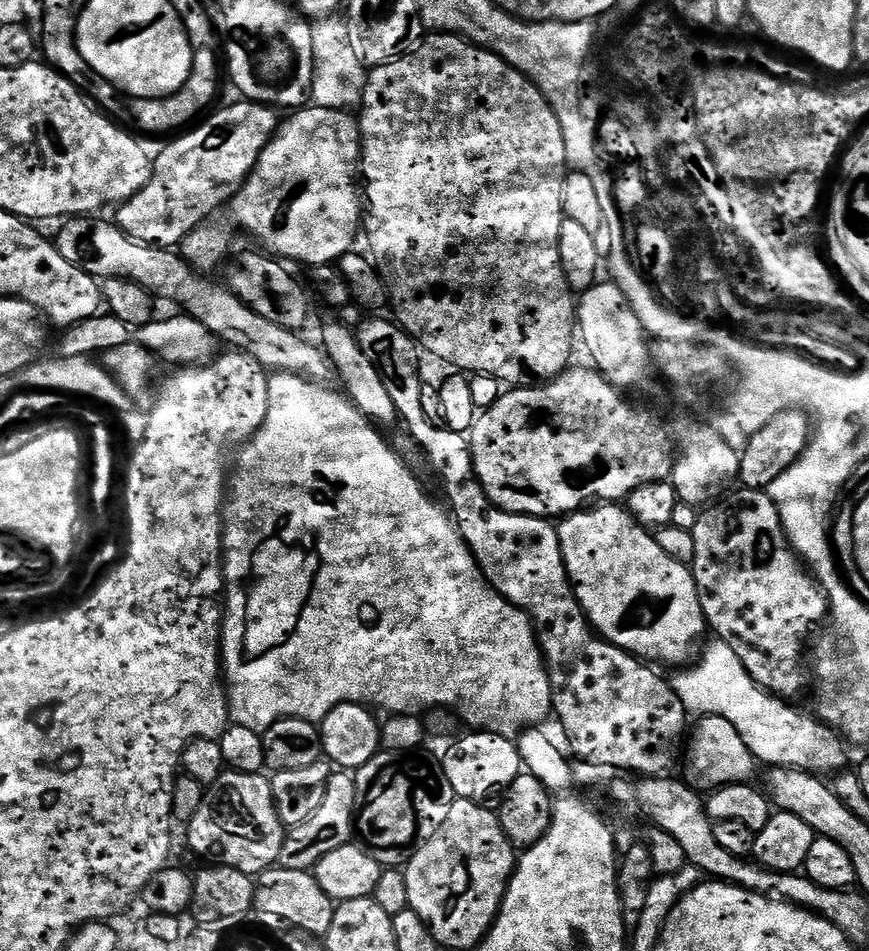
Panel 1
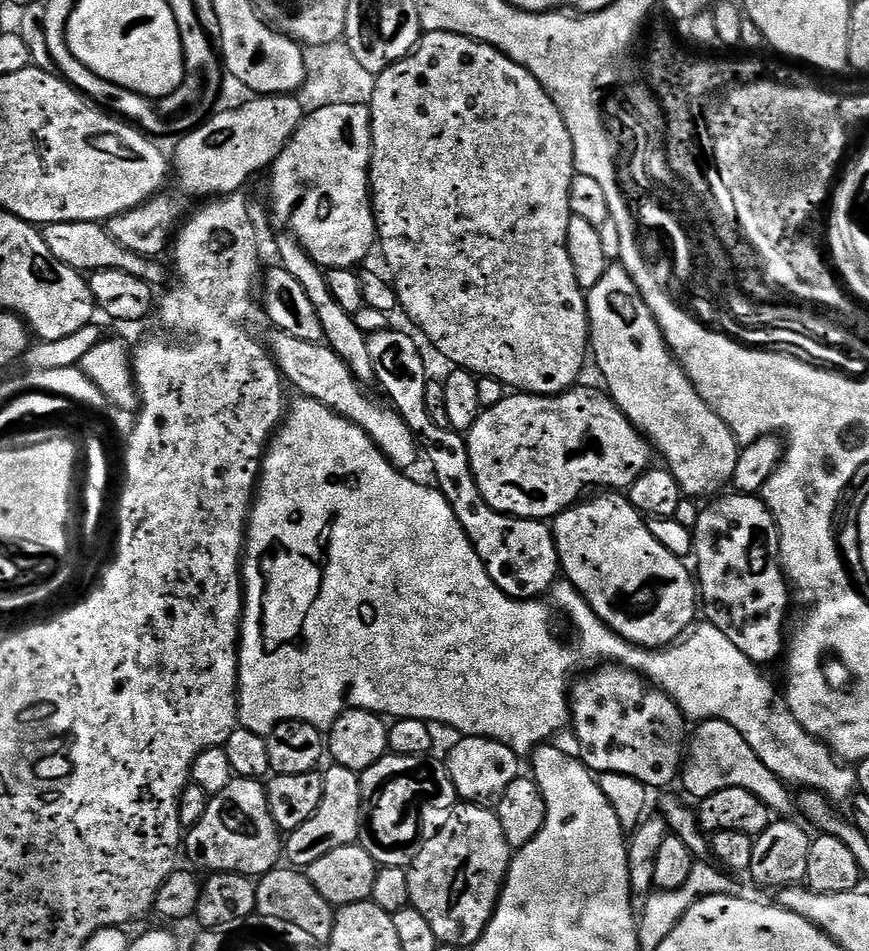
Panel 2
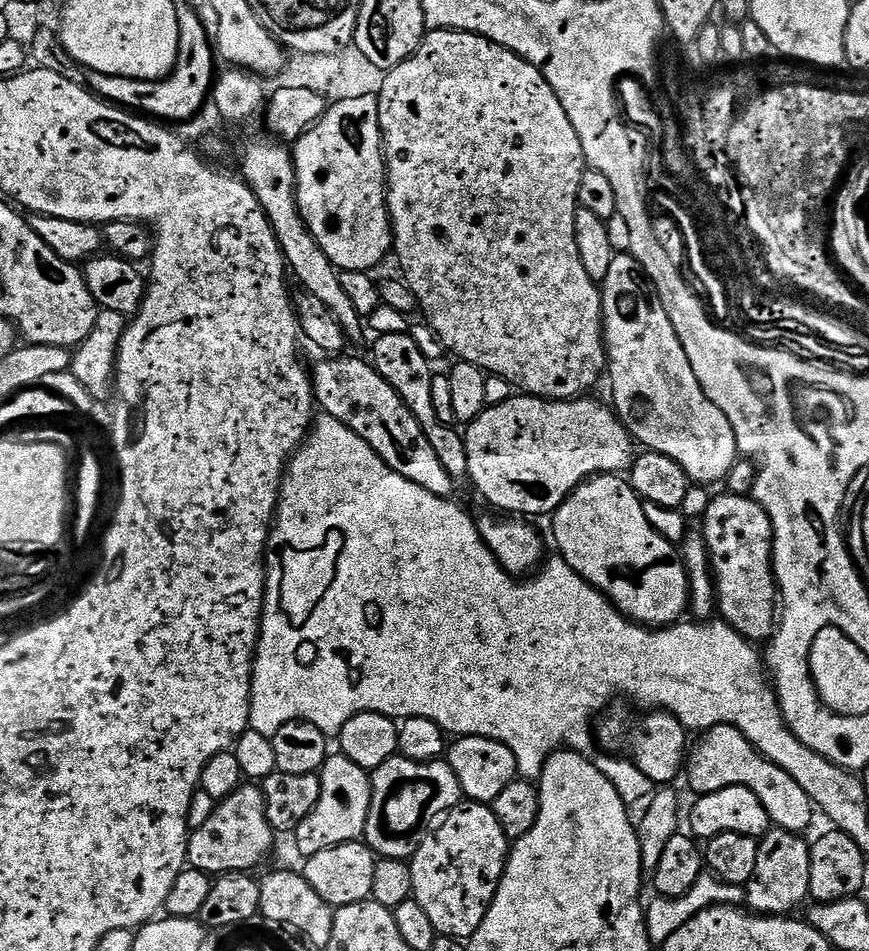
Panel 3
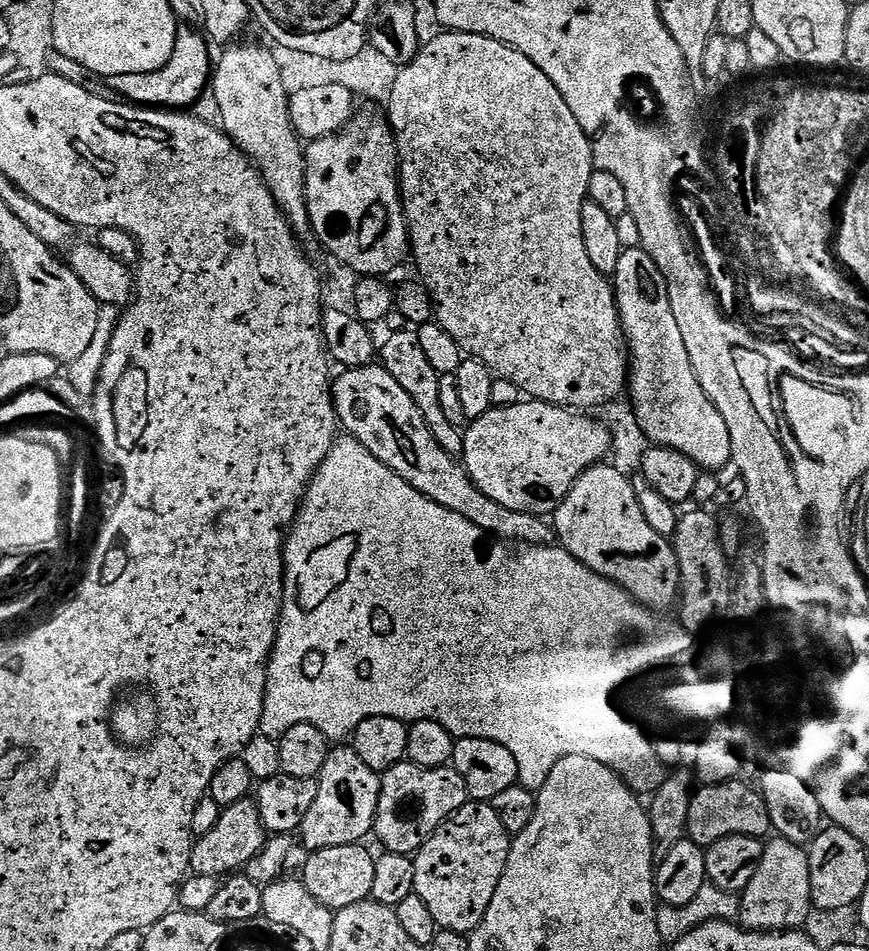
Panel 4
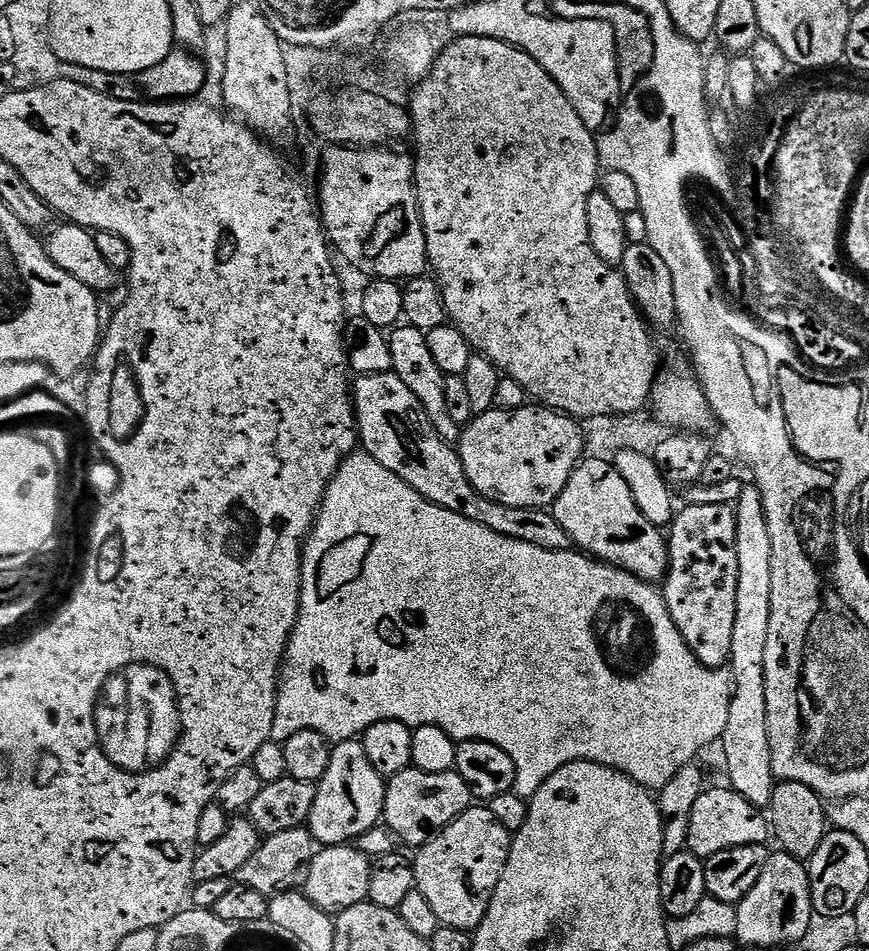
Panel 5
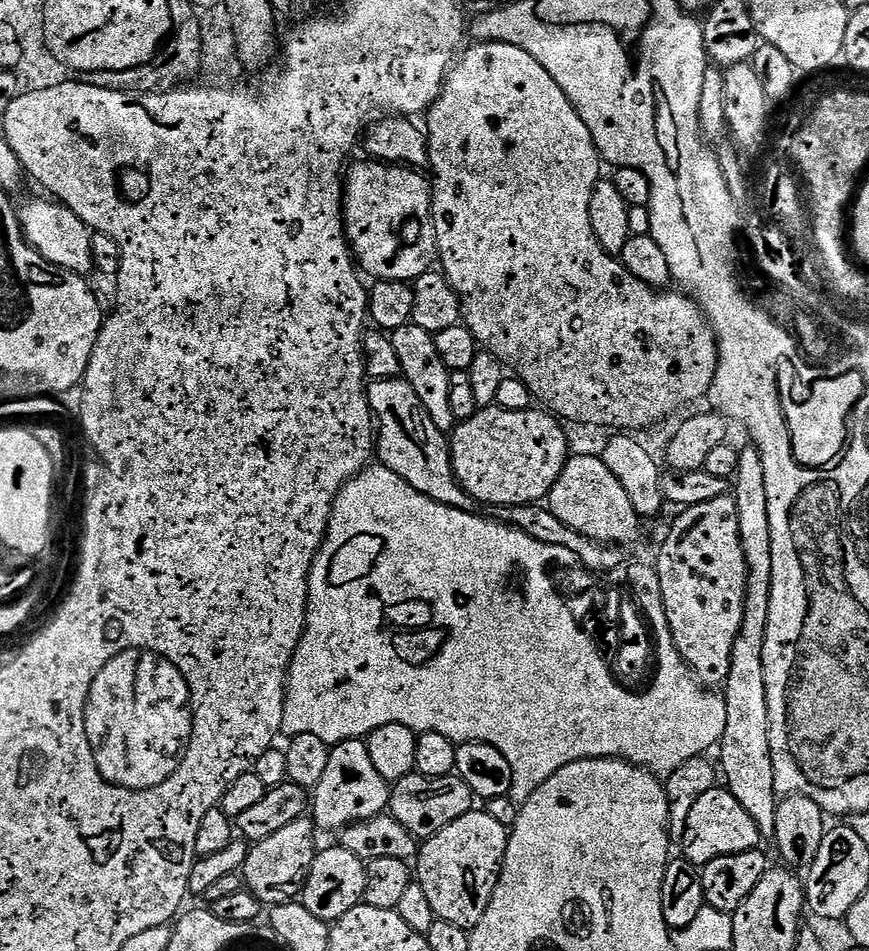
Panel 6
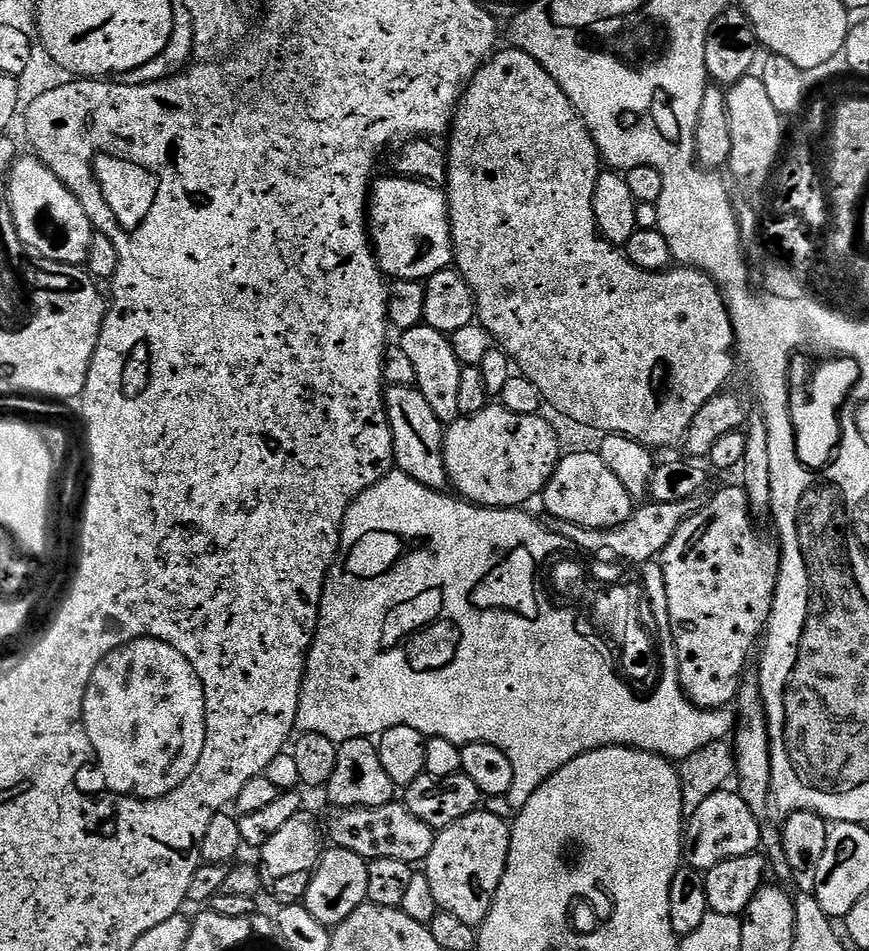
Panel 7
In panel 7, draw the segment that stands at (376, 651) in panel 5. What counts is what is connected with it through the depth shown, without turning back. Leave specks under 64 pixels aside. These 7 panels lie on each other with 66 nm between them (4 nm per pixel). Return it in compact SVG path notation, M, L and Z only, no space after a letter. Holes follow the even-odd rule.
M393 470L384 476L374 486L370 486L363 492L360 497L352 501L352 505L348 507L348 513L344 519L344 524L340 528L340 552L336 561L332 564L332 569L328 572L328 577L324 580L324 589L322 590L322 598L320 599L320 617L318 618L318 626L316 633L312 639L312 645L308 651L308 659L304 662L304 685L300 691L300 701L298 702L298 714L296 715L296 727L301 733L309 732L310 734L322 734L322 738L330 738L336 745L344 744L348 740L366 740L369 738L378 738L386 730L390 730L394 726L410 726L410 730L418 730L425 738L437 736L438 738L446 738L446 742L454 742L461 746L465 744L489 744L490 746L498 746L498 750L502 750L502 754L506 754L506 758L510 758L510 766L514 766L514 774L516 775L516 783L510 786L508 791L508 801L514 810L519 810L522 806L526 806L526 802L530 802L530 794L534 794L534 790L538 790L538 786L542 786L542 782L546 782L558 770L562 770L562 766L569 764L574 758L578 758L587 752L593 752L599 748L637 748L643 752L657 752L659 756L666 759L679 762L685 760L690 754L694 754L694 750L702 750L702 746L710 746L719 740L727 741L730 733L734 728L734 720L728 717L730 714L728 708L697 708L696 705L688 701L684 694L684 688L680 684L680 675L678 674L678 658L676 657L676 647L672 640L666 640L662 646L662 684L656 684L656 692L646 692L646 698L636 698L632 694L624 692L624 710L620 706L616 706L614 702L610 702L610 670L618 670L618 664L622 660L632 660L632 656L640 656L640 654L630 654L632 646L636 644L636 632L662 632L660 626L664 626L664 632L672 632L670 630L670 618L668 617L668 607L666 606L666 582L664 577L660 575L660 569L655 563L639 565L638 572L640 576L632 576L628 581L624 580L599 580L598 577L592 576L592 572L587 568L585 557L581 553L575 551L570 542L566 542L566 538L562 538L557 532L552 532L543 523L539 524L532 516L527 516L524 510L511 510L508 508L482 508L463 498L459 495L451 494L444 490L435 488L427 488L422 486L422 482L418 482L414 478L410 478L405 472ZM608 612L608 668L604 664L604 614Z

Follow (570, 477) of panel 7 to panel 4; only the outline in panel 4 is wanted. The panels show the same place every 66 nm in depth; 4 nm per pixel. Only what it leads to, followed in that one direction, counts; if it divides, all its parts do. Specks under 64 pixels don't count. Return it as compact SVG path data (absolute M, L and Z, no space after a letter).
M601 462L593 468L587 468L574 482L566 498L555 510L554 536L559 547L578 558L578 562L594 570L594 574L602 574L602 578L613 580L647 608L668 610L664 608L671 604L673 607L677 603L680 595L680 571L673 541L658 534L658 530L654 530L650 522L646 522L646 514L642 514L642 506L638 506L638 494L632 480L621 474L611 463Z

